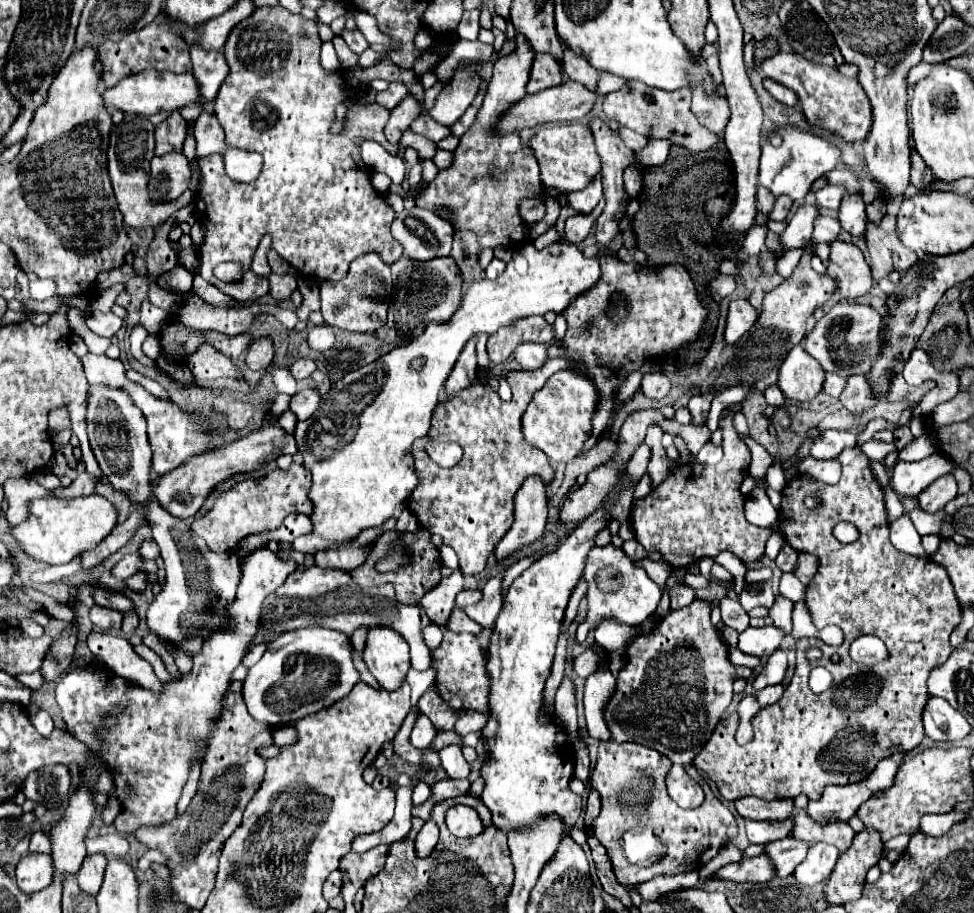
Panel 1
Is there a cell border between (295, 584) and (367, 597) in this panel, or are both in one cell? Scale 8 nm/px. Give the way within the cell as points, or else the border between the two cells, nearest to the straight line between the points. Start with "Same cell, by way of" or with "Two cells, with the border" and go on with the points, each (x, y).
Same cell, by way of (328, 610)

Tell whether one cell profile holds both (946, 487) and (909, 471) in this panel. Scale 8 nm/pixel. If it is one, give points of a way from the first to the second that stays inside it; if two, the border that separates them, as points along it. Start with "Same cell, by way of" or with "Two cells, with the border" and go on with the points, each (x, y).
Two cells, with the border (916, 497), (929, 484), (936, 482), (937, 478), (945, 477), (951, 473)

